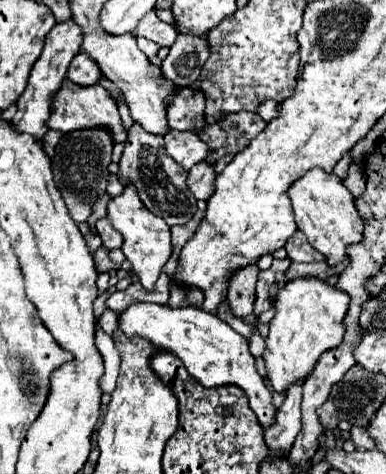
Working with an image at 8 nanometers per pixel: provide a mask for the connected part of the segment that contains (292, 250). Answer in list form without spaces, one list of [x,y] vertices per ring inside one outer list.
[[[295,231],[295,235],[291,235],[287,239],[287,255],[293,263],[315,263],[315,261],[323,261],[323,255],[319,251],[315,251],[309,241],[303,237],[301,231]]]

